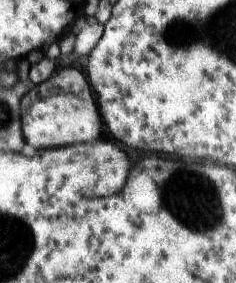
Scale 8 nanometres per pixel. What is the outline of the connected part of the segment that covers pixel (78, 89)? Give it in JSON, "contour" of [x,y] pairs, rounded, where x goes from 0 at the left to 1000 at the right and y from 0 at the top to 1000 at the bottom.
{"contour":[[[305,233],[263,240],[203,283],[144,300],[97,346],[93,389],[110,488],[153,530],[398,502],[432,459],[381,304],[352,261]]]}

